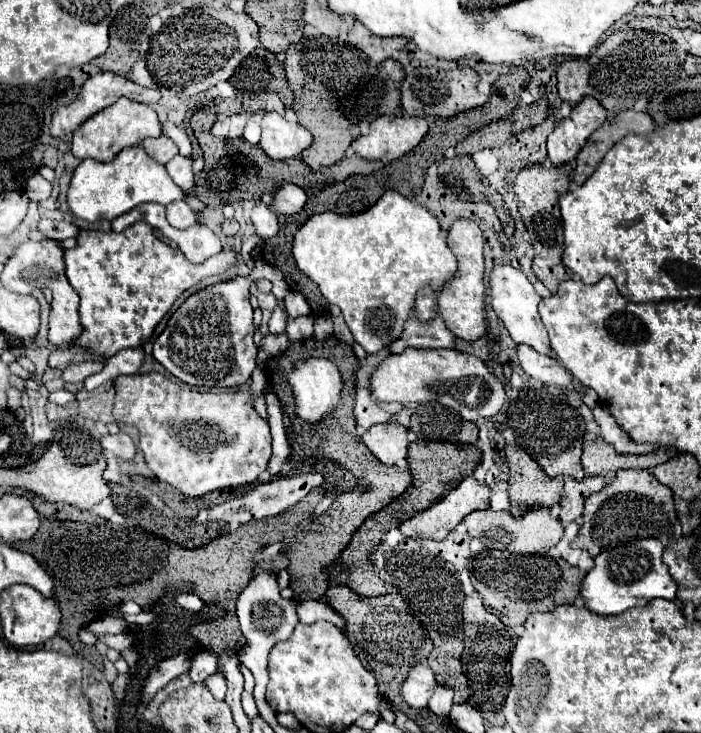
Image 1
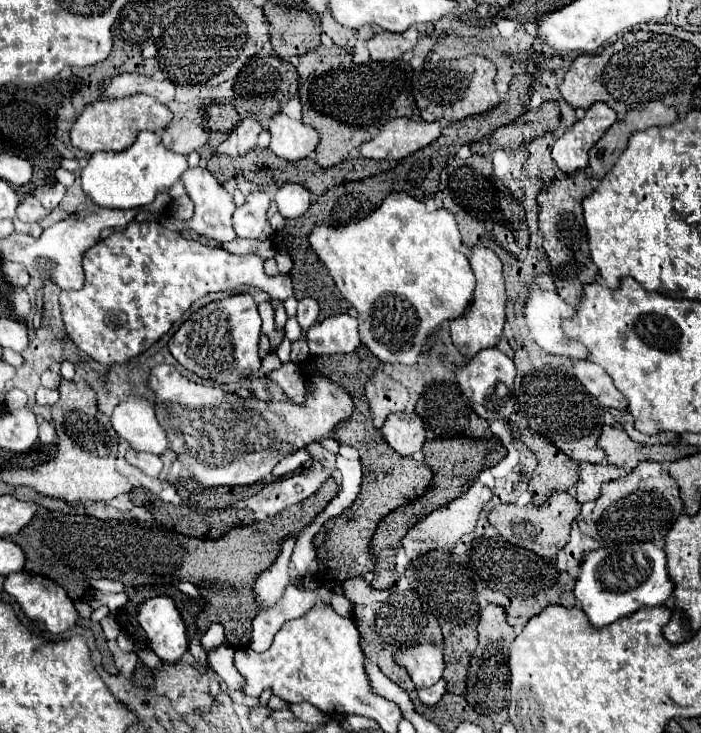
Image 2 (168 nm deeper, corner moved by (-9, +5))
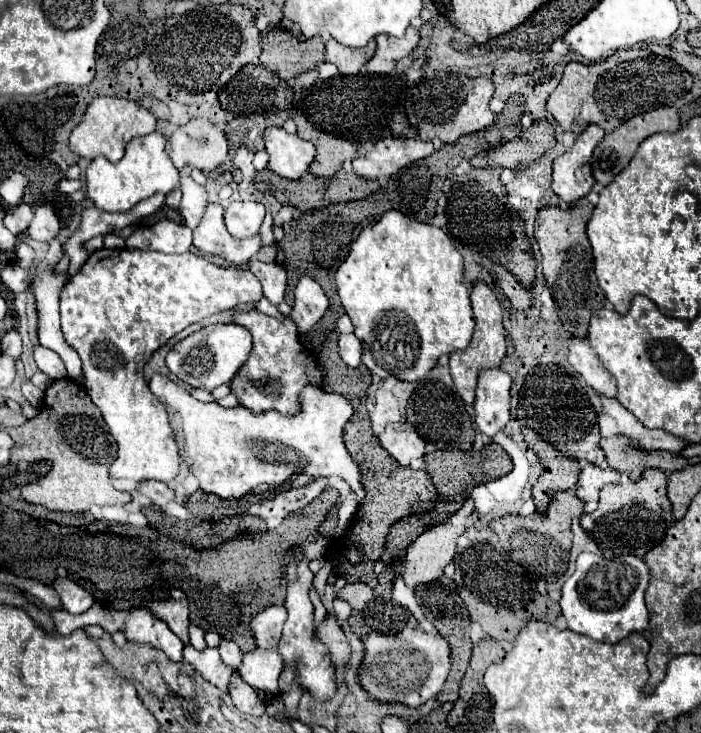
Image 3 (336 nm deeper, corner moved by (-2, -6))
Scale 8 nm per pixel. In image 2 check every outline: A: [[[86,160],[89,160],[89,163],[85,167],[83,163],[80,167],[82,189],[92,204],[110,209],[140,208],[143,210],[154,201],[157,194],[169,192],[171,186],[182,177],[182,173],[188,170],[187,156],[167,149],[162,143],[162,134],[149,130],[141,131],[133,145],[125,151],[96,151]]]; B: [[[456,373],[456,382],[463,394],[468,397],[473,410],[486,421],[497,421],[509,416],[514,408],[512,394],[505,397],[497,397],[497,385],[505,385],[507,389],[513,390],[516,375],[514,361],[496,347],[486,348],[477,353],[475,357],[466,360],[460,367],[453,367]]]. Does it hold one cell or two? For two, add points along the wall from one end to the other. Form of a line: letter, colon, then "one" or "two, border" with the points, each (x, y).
A: one
B: one

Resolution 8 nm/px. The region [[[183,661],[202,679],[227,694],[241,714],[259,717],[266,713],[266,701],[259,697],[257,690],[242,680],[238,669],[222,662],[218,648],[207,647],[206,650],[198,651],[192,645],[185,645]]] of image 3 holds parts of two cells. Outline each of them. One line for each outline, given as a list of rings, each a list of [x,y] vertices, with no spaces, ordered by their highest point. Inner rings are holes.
[[[185,645],[183,661],[213,687],[218,688],[227,696],[230,694],[230,680],[239,671],[222,662],[218,648],[207,647],[206,650],[198,651],[192,645]]]
[[[236,672],[230,680],[230,694],[228,699],[232,700],[236,710],[241,714],[262,716],[266,713],[266,701],[259,697],[259,692],[242,680],[239,672]]]

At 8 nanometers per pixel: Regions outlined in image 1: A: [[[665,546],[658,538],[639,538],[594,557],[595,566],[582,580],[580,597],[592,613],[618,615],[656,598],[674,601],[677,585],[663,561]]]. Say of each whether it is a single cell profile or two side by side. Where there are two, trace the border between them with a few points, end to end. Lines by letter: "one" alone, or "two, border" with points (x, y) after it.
A: one

